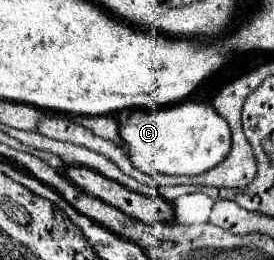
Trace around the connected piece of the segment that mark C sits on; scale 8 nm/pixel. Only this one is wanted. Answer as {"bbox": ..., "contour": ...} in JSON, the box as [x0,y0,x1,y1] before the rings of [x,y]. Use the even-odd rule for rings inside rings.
{"bbox":[120,102,232,176],"contour":[[[180,102],[156,110],[132,110],[124,126],[120,126],[120,138],[134,168],[152,176],[196,176],[208,172],[228,156],[232,144],[226,120],[210,104],[198,102]]]}

